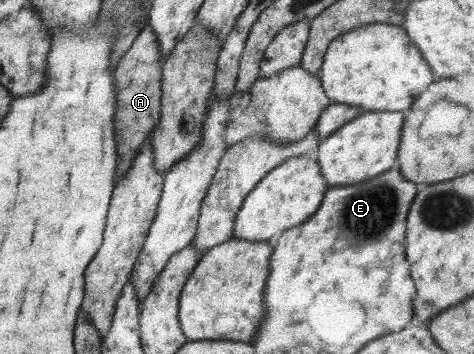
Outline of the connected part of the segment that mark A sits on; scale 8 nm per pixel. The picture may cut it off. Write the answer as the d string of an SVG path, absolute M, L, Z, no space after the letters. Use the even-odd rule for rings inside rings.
M147 23L134 41L131 49L122 57L115 67L114 76L118 84L118 108L115 112L115 123L118 140L118 169L116 184L121 181L133 167L142 146L152 137L154 129L159 125L162 112L162 79L163 65L161 42L159 35Z

